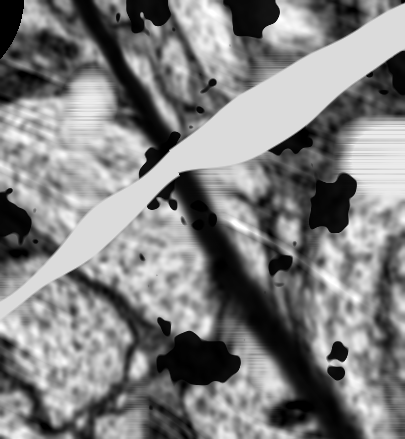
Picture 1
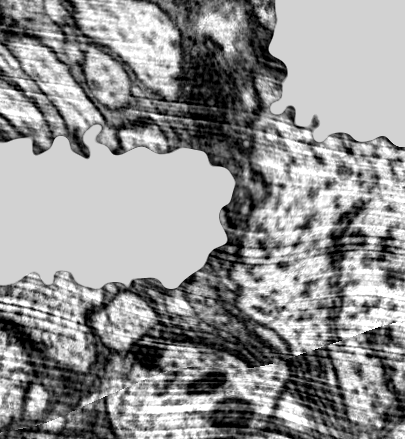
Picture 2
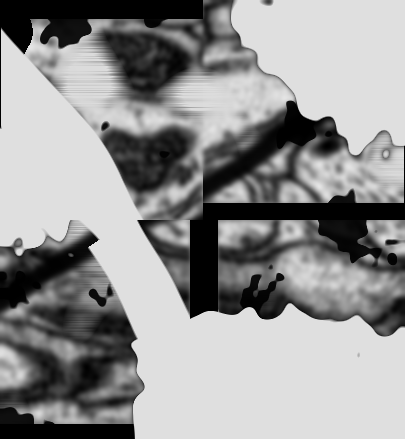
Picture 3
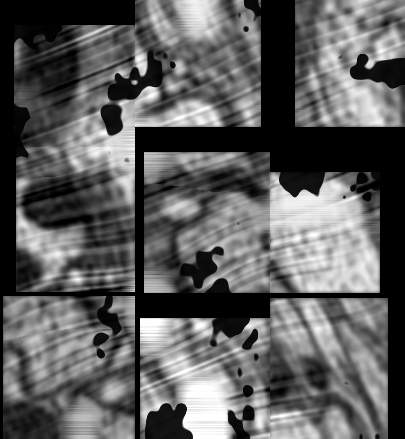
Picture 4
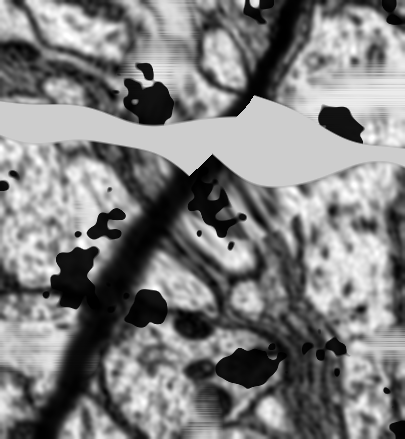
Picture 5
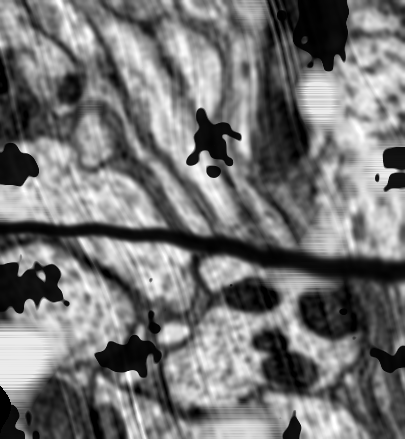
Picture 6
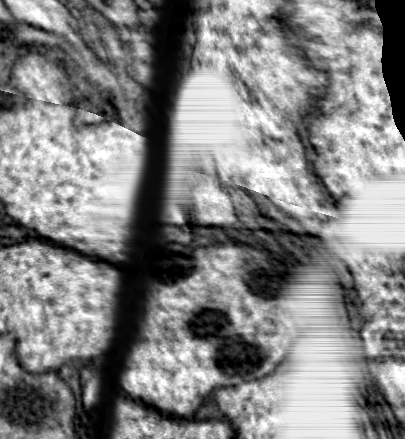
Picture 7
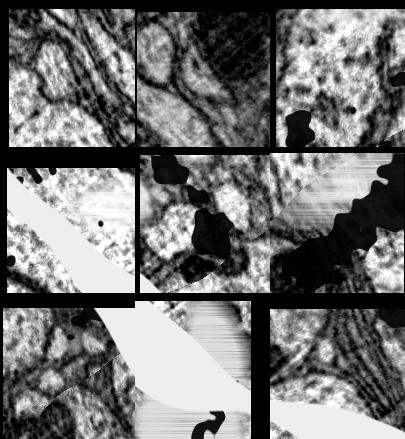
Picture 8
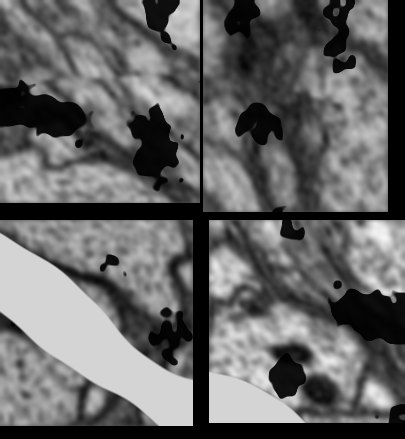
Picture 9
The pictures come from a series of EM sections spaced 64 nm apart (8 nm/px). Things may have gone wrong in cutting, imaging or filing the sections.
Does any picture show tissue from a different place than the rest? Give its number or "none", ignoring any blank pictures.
3

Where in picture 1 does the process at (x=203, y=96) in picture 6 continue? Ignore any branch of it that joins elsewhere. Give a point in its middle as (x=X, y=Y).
(x=238, y=173)

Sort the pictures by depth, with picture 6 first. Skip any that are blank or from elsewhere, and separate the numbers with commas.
6, 4, 8, 7, 5, 2, 9, 1

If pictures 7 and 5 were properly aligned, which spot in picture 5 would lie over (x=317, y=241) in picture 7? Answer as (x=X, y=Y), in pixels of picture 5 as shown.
(x=324, y=322)

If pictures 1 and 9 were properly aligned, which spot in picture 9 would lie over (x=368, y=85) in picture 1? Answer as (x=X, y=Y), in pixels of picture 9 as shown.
(x=294, y=13)

